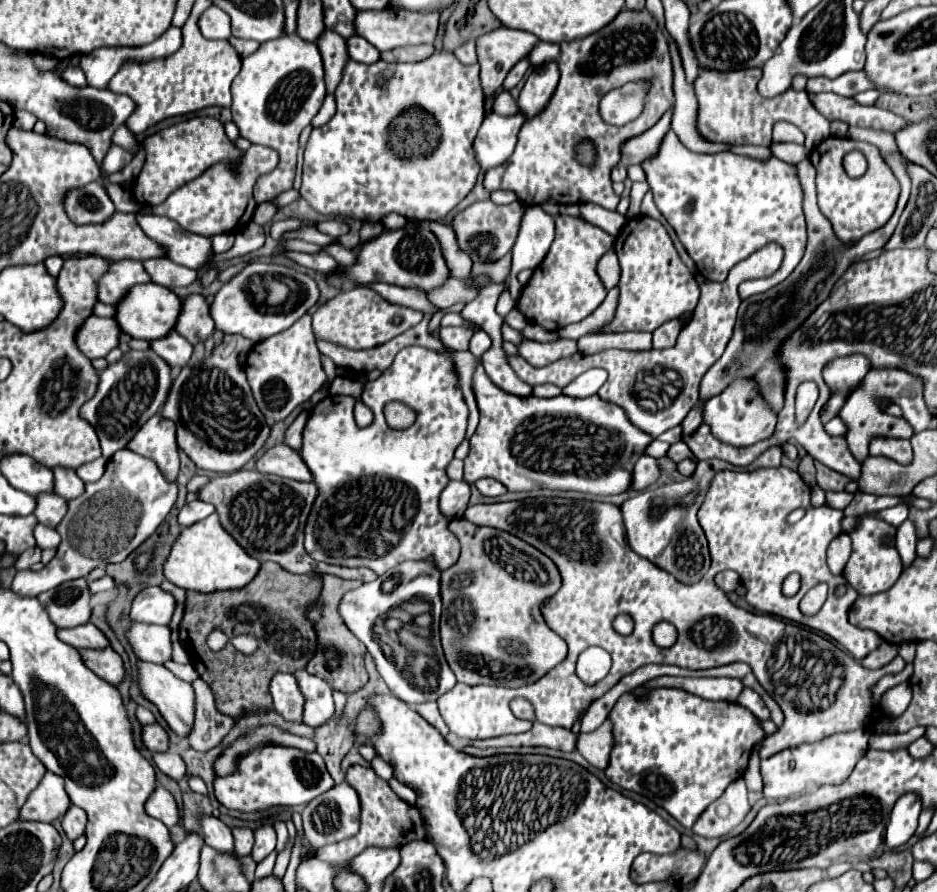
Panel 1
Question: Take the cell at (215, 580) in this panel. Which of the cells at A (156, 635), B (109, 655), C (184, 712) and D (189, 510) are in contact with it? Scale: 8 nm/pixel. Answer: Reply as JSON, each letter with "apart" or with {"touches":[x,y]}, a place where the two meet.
{"A":"apart","B":"apart","C":"apart","D":{"touches":[197,521]}}

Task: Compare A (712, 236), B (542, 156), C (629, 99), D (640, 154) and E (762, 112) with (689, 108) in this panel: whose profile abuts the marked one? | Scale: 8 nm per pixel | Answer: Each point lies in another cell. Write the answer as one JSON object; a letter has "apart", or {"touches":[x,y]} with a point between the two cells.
{"A":{"touches":[693,149]},"B":{"touches":[672,70]},"C":"apart","D":{"touches":[670,119]},"E":{"touches":[696,126]}}

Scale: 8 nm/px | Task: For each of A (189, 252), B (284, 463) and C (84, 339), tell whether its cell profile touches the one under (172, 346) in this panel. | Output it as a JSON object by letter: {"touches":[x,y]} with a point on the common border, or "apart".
{"A":"apart","B":"apart","C":"apart"}

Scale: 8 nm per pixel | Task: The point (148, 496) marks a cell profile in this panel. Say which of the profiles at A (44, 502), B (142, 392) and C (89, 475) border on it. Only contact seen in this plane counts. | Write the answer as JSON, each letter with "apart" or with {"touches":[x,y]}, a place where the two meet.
{"A":{"touches":[63,515]},"B":{"touches":[116,452]},"C":{"touches":[100,476]}}

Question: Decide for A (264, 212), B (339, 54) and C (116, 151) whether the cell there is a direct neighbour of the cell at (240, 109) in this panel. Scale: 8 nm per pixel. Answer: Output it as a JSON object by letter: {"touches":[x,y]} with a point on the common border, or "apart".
{"A":{"touches":[265,202]},"B":{"touches":[323,67]},"C":"apart"}

